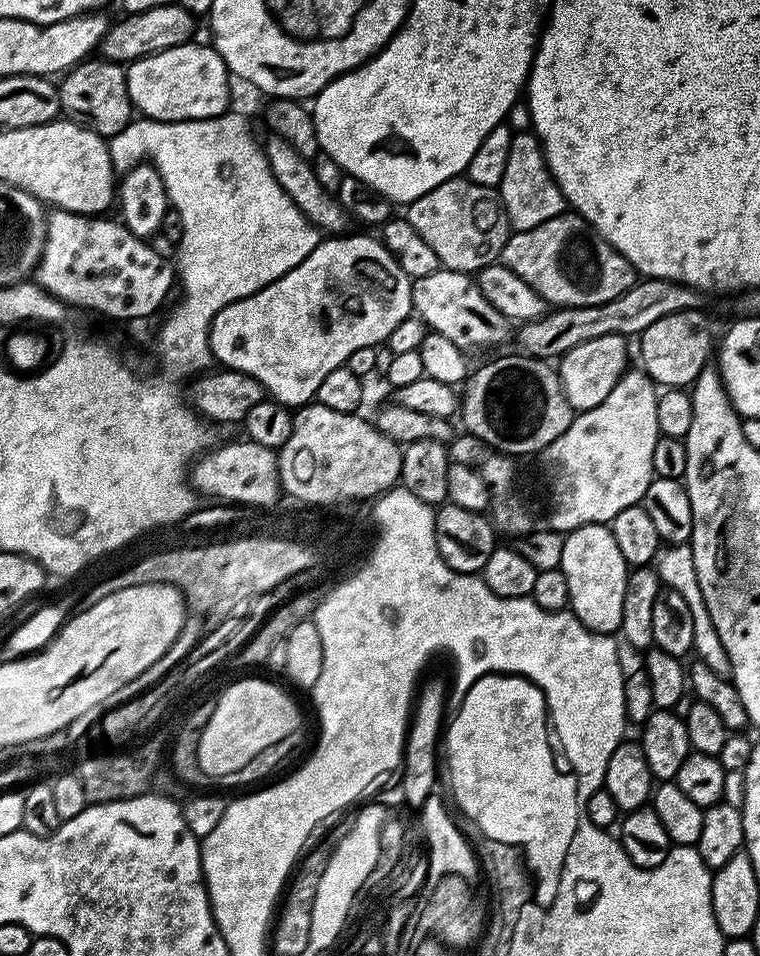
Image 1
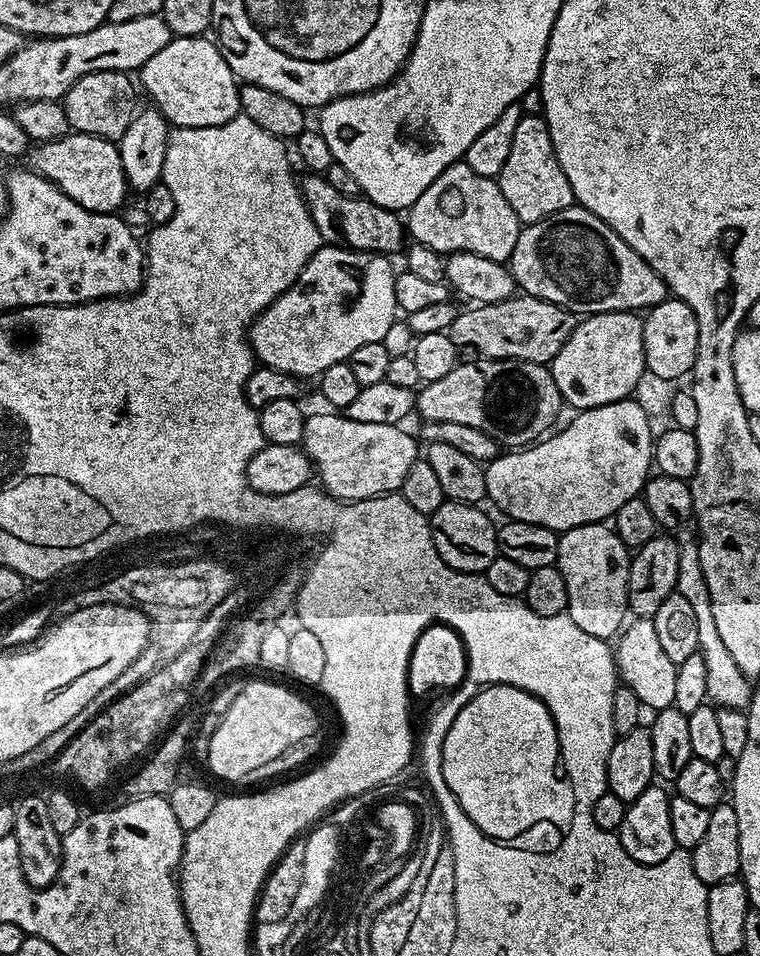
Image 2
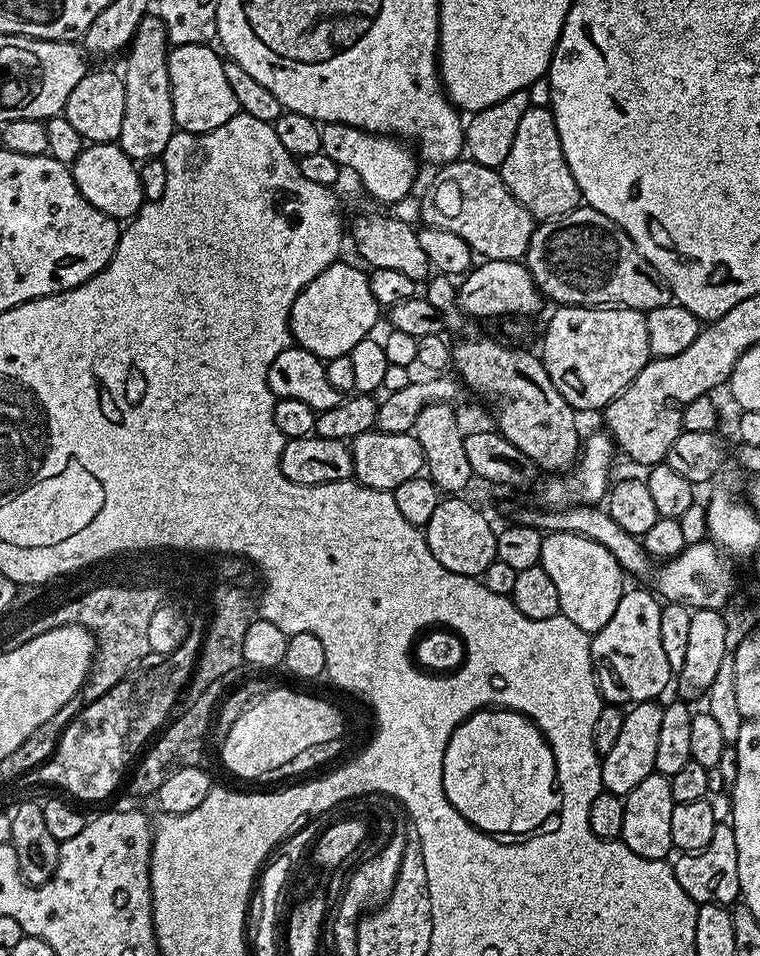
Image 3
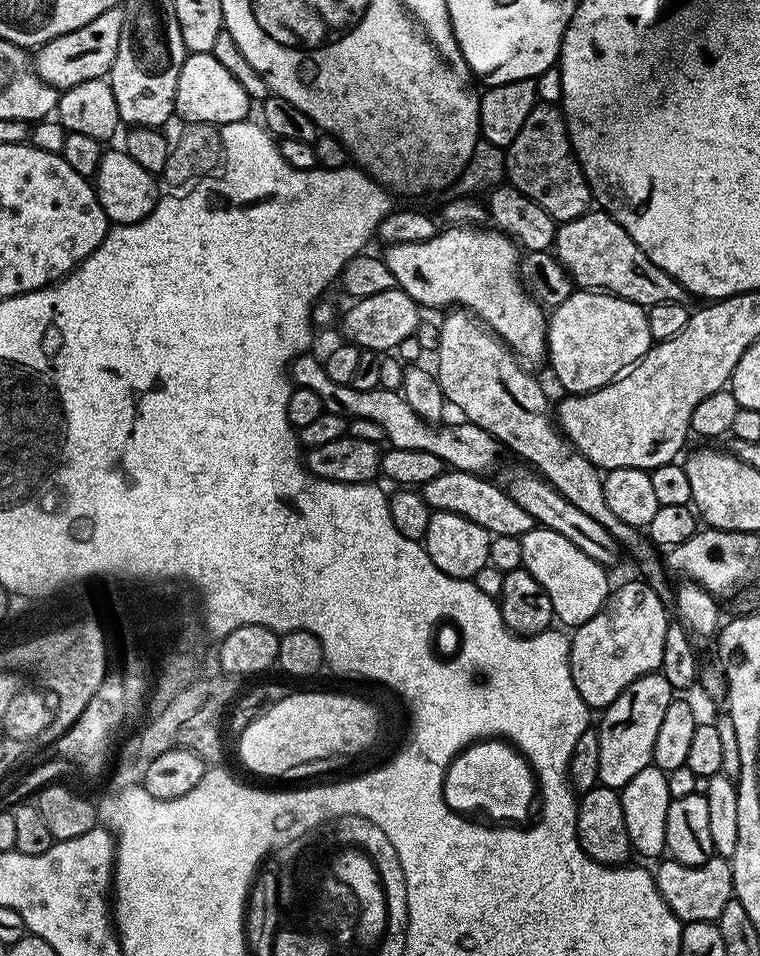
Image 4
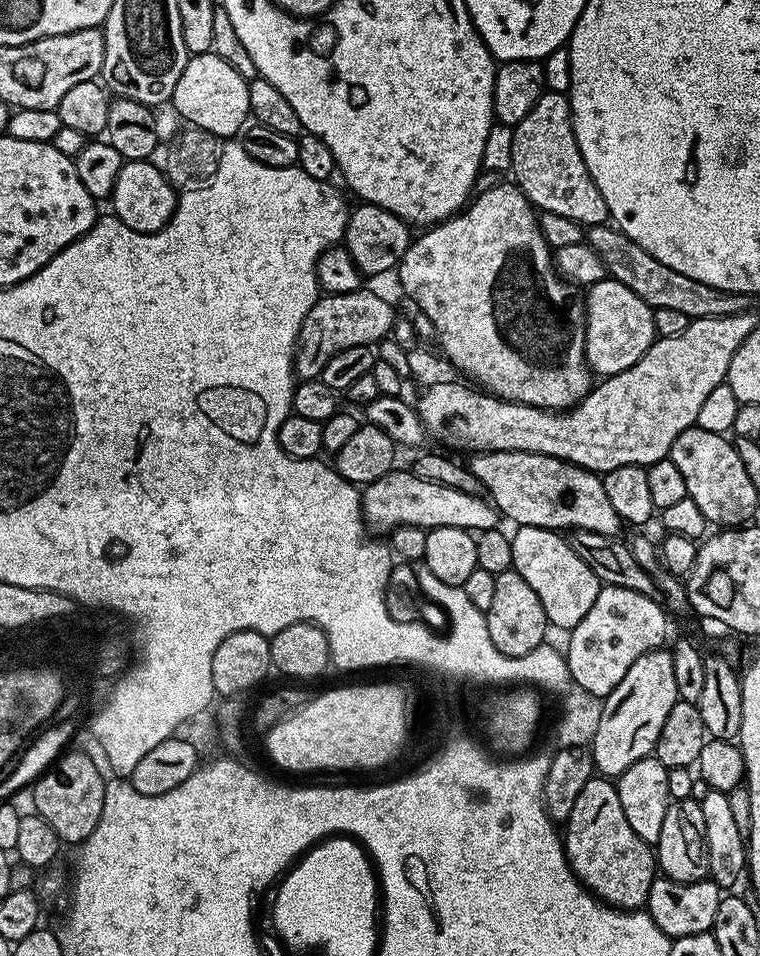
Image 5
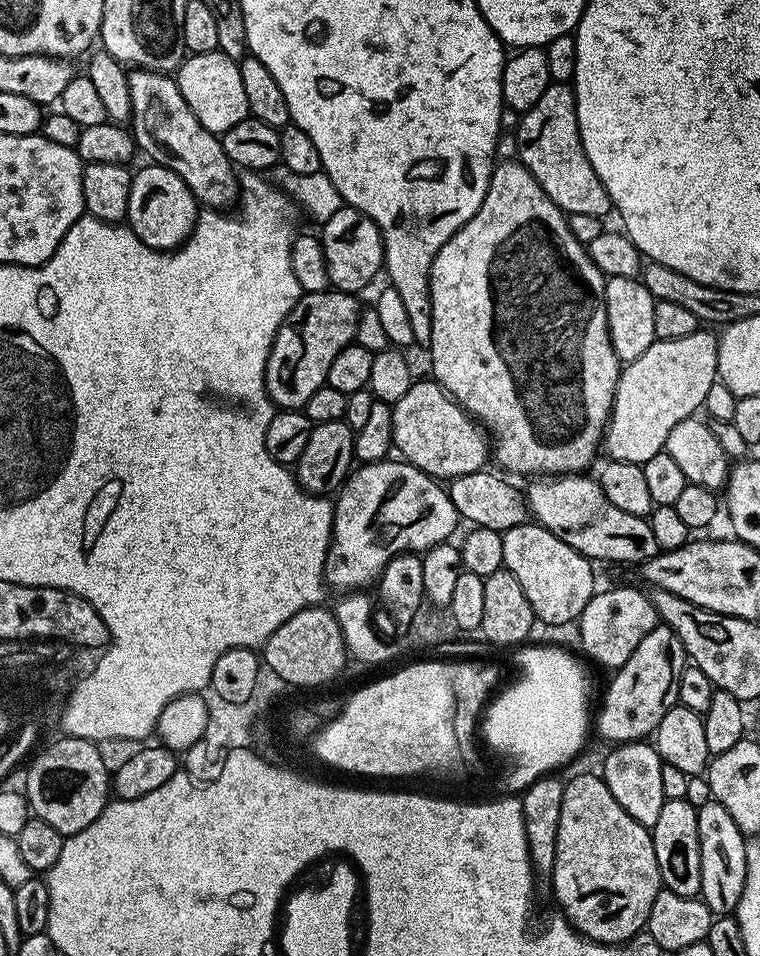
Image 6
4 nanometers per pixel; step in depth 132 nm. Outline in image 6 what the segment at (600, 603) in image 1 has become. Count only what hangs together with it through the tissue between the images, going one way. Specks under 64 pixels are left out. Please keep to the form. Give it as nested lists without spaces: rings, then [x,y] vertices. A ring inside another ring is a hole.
[[[519,524],[502,533],[504,567],[522,585],[530,601],[532,615],[544,624],[568,624],[579,621],[586,602],[597,591],[596,576],[592,573],[593,561],[574,550],[541,524]]]

